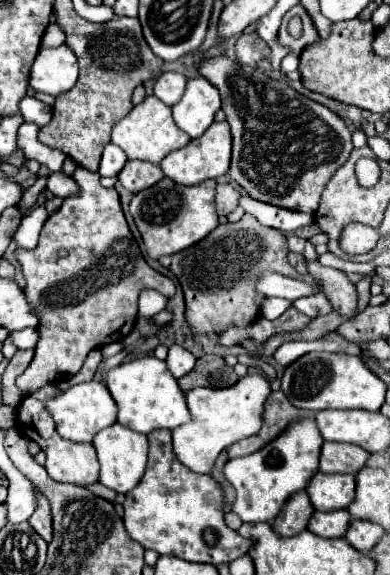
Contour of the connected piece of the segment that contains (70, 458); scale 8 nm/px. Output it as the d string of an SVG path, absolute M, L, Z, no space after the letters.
M94 349L94 351L86 357L84 367L82 367L70 381L54 381L54 383L42 387L40 391L36 391L36 393L24 397L24 399L20 401L20 405L18 405L18 429L22 429L22 433L24 433L28 439L36 441L36 443L40 445L40 449L46 453L46 457L48 457L48 459L46 459L46 471L48 471L48 475L50 475L52 479L56 479L56 481L62 481L62 483L78 483L78 485L82 485L82 487L88 487L88 485L92 485L92 483L98 483L98 473L100 473L100 471L98 471L98 459L96 459L94 447L88 445L88 443L72 443L72 441L62 439L62 437L58 435L58 431L56 431L56 425L54 425L54 419L52 419L50 411L46 409L46 403L48 403L48 399L54 399L56 395L68 391L68 389L74 387L74 385L80 385L80 383L90 381L90 379L94 377L94 373L96 373L100 361L102 361L102 353L100 353L100 349Z

